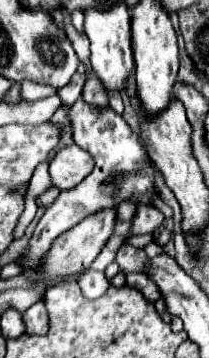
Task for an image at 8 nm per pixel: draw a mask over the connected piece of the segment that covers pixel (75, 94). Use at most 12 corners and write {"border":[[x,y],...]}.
{"border":[[76,73],[66,87],[58,89],[62,105],[80,97],[84,75]]}

